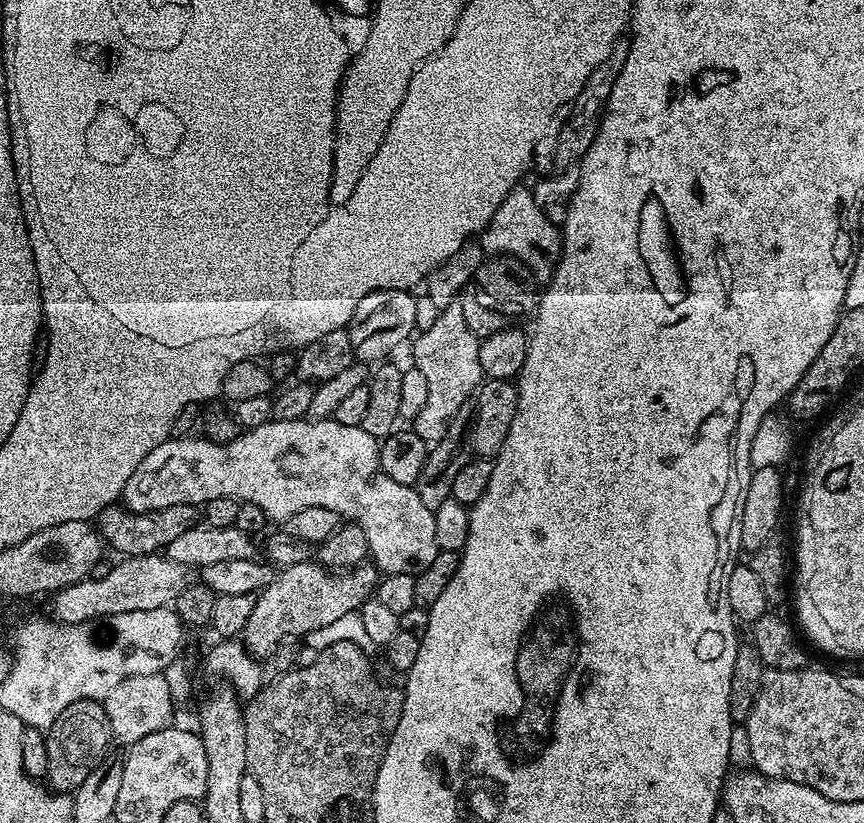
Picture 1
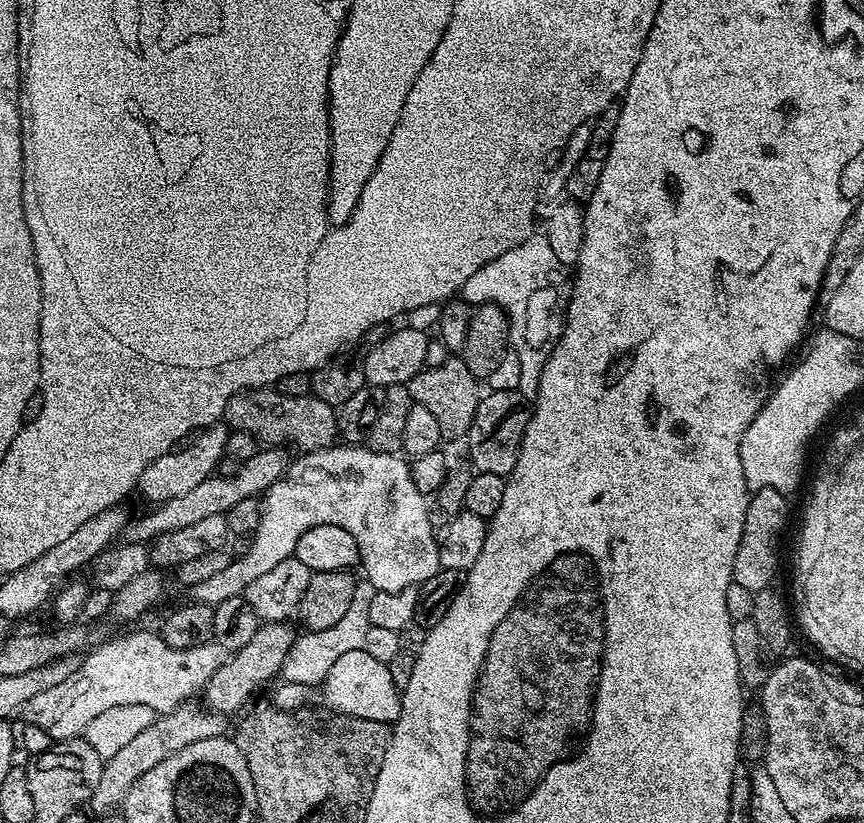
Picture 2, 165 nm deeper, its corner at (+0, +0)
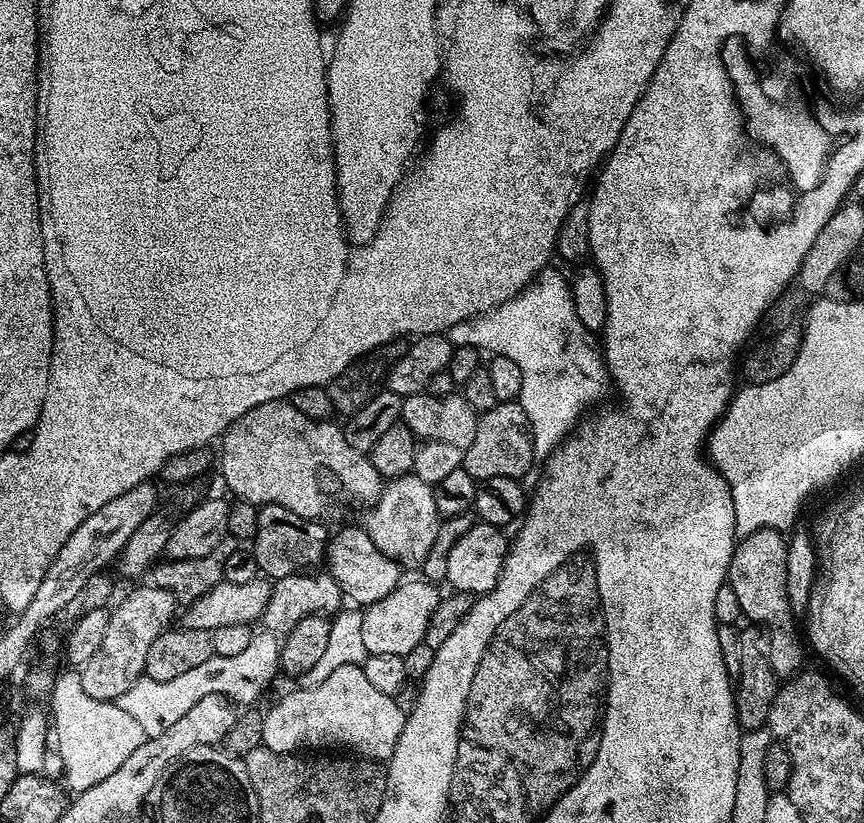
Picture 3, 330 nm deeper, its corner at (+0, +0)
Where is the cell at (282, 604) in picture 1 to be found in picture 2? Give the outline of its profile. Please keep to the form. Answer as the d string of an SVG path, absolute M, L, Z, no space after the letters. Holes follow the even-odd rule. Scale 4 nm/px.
M288 622L261 623L250 642L231 653L224 664L214 670L214 674L202 689L203 703L215 713L229 714L228 712L238 711L259 688L266 687L268 683L271 685L281 675L283 660L297 637L290 625Z

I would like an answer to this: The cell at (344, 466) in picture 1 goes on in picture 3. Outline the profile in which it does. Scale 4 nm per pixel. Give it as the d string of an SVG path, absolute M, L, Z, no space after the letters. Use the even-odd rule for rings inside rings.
M413 474L389 479L383 485L376 503L365 512L368 513L362 521L363 530L370 534L370 542L374 542L374 546L378 546L382 554L386 554L405 569L419 569L423 565L426 554L430 554L430 546L434 546L434 534L438 534L442 519L436 509L433 485L420 481Z

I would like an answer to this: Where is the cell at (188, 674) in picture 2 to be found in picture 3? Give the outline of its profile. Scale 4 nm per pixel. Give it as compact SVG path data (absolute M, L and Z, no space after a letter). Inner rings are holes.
M267 630L253 631L250 644L242 654L220 657L212 655L195 670L182 674L182 678L170 678L170 682L154 682L142 678L122 694L119 703L126 714L138 718L148 736L166 734L182 714L187 714L202 698L224 696L233 705L252 704L264 691L273 687L273 681L281 671L280 648L282 640L277 633Z

